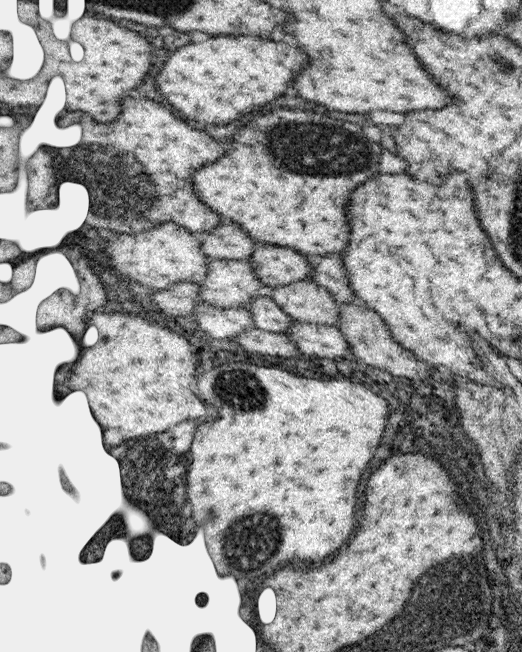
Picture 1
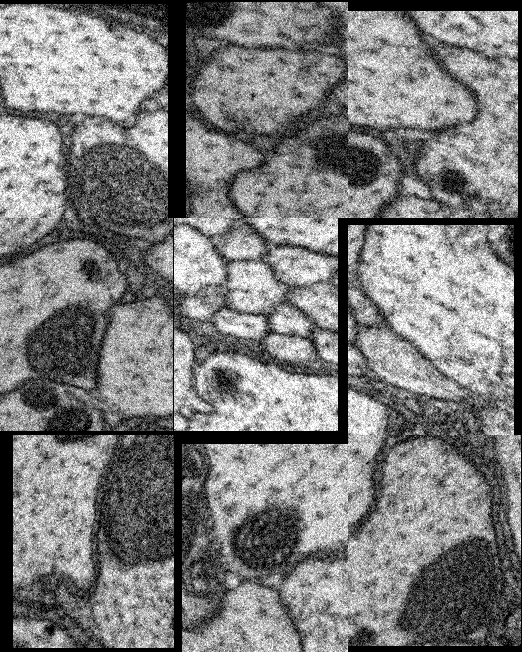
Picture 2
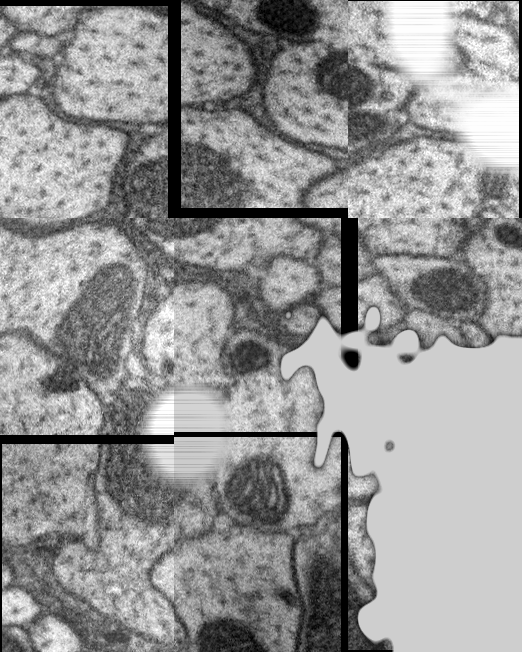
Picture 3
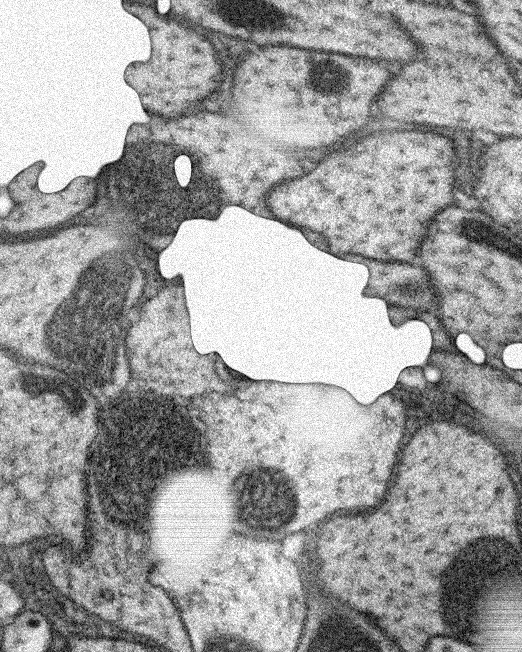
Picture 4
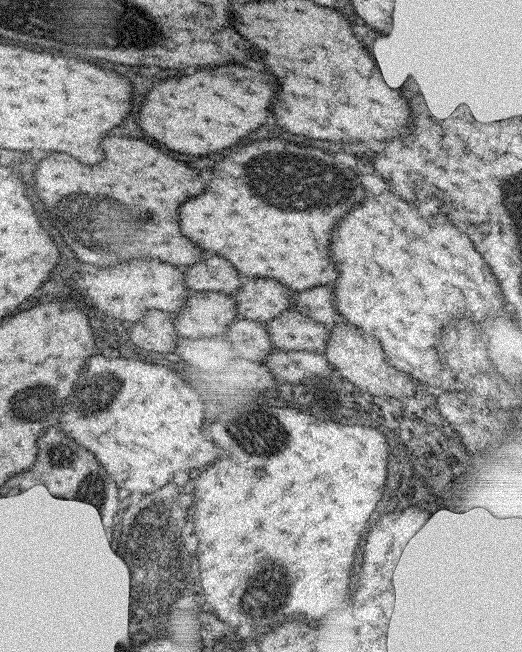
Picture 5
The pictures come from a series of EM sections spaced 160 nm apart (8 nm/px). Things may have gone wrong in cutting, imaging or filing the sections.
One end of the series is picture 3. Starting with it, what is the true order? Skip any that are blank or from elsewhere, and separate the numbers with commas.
3, 4, 2, 1, 5

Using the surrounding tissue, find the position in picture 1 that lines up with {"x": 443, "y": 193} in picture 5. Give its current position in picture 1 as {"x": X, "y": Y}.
{"x": 434, "y": 161}

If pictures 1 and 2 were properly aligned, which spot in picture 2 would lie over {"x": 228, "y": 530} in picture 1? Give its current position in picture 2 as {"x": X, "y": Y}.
{"x": 235, "y": 539}

